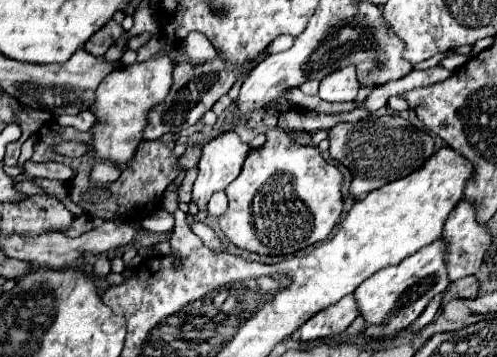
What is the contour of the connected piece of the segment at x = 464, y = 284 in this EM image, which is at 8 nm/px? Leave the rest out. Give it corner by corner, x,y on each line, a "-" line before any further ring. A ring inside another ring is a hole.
473,275
465,277
465,279
459,279
459,281
453,281
445,289
445,297
443,297
443,303
441,303
439,311
443,311
443,307
451,299
473,299
473,297
477,297
477,293
479,293
479,283
477,283
477,279

